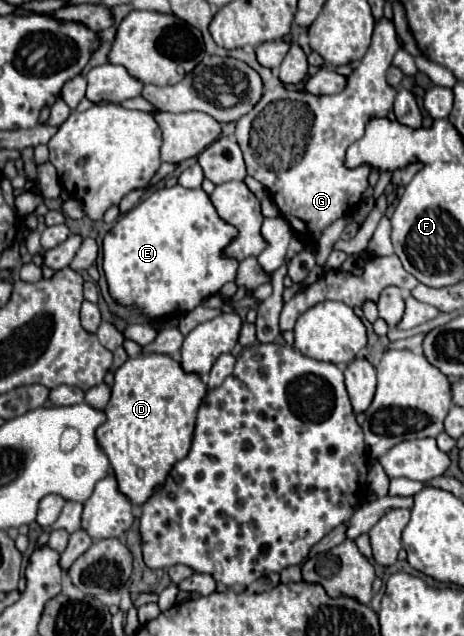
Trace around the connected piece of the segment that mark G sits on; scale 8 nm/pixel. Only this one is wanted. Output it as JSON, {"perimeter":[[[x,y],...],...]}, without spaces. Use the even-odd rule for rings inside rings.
{"perimeter":[[[381,18],[367,54],[347,76],[347,84],[339,94],[313,96],[275,86],[265,90],[263,98],[235,126],[247,174],[269,190],[271,200],[295,232],[299,232],[299,222],[303,222],[309,232],[309,236],[303,236],[307,248],[315,246],[329,224],[351,216],[369,186],[371,168],[367,164],[347,168],[345,152],[355,140],[363,138],[371,118],[385,118],[391,112],[397,92],[387,84],[387,72],[397,50],[395,26]]]}

